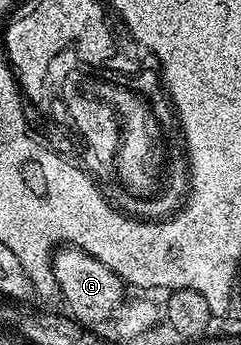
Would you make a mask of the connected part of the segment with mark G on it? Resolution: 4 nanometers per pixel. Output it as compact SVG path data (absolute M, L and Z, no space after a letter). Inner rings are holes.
M60 247L53 252L52 270L59 296L68 304L67 312L85 327L94 327L99 321L111 322L117 310L126 301L126 283L106 263L75 247Z

